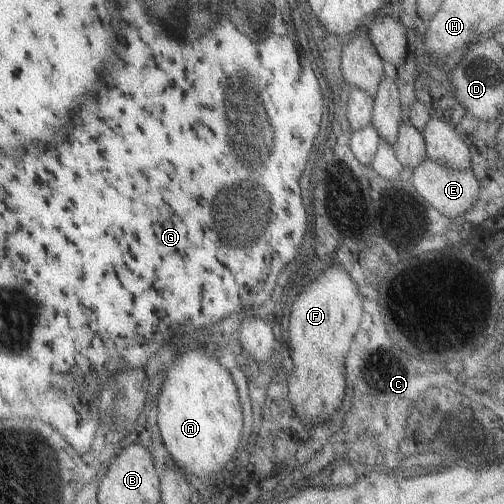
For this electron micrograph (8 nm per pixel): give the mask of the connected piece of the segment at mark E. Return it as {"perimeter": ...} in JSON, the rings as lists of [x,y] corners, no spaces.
{"perimeter":[[[425,158],[411,171],[409,180],[411,180],[417,194],[446,220],[461,214],[461,212],[466,212],[475,202],[475,196],[478,194],[478,183],[477,180],[474,180],[469,169],[449,169]]]}

